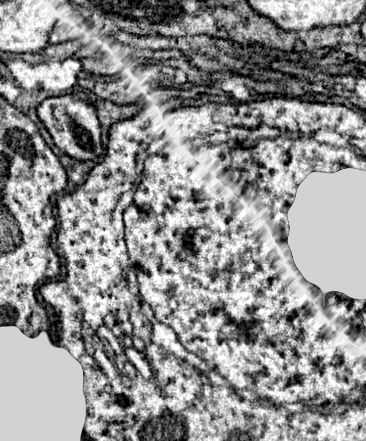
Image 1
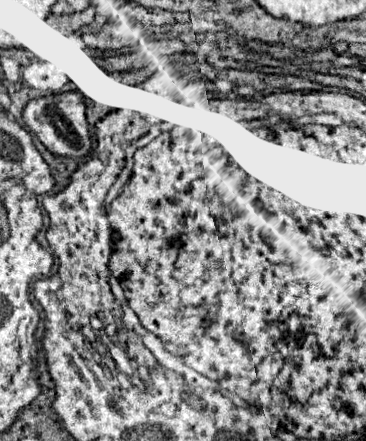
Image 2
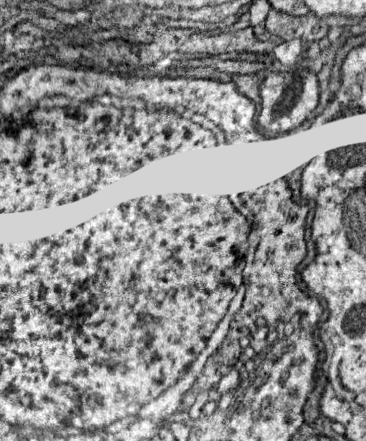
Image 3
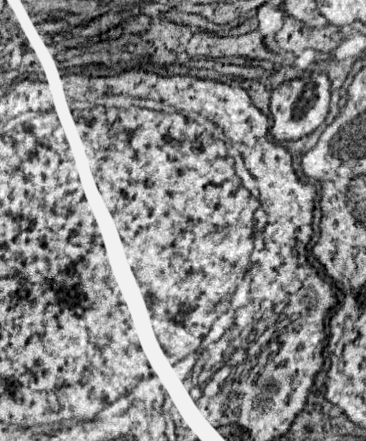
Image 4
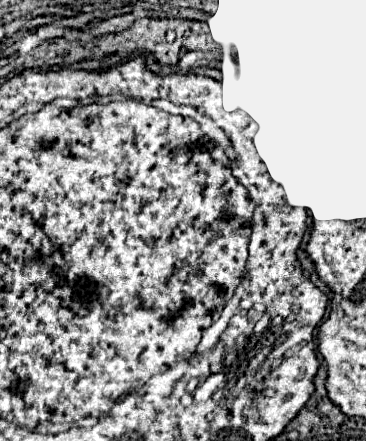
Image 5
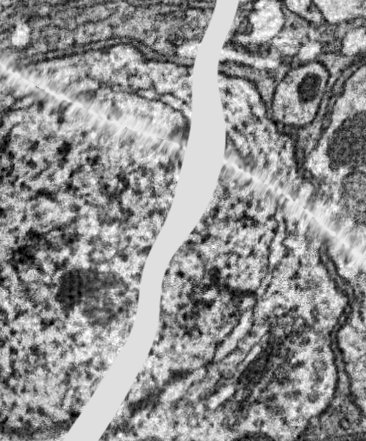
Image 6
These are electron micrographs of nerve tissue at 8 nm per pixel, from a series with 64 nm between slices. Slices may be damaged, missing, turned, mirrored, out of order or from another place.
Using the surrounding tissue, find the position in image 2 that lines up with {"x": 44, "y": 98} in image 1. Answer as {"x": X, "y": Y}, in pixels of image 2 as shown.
{"x": 33, "y": 102}

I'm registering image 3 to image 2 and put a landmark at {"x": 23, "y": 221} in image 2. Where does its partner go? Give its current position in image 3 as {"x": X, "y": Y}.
{"x": 329, "y": 232}

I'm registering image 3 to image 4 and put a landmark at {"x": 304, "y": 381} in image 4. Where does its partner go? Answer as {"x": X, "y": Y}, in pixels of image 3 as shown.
{"x": 303, "y": 396}

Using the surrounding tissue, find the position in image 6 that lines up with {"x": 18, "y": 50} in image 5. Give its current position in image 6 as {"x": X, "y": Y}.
{"x": 6, "y": 46}

